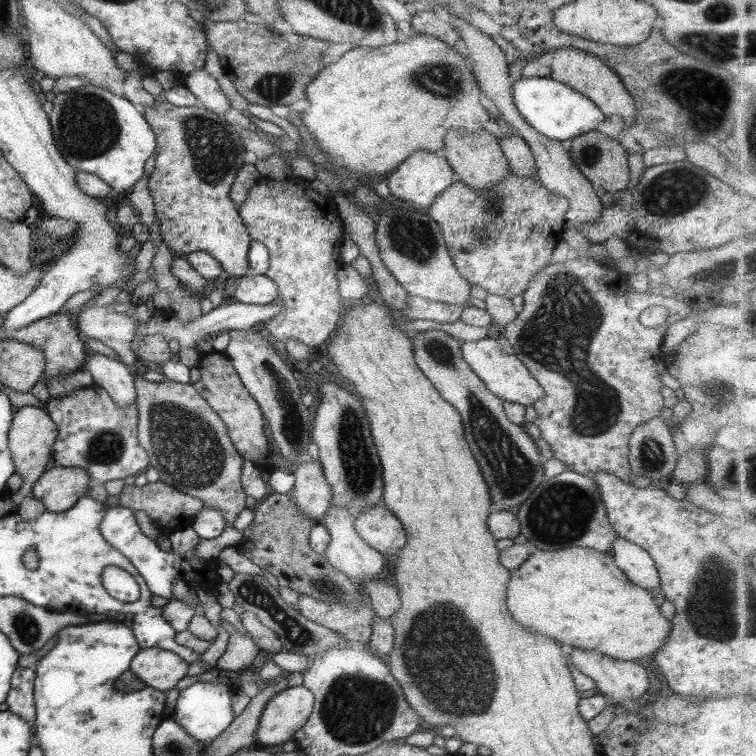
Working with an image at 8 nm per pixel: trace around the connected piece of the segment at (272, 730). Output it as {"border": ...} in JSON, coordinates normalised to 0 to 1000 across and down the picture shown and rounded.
{"border":[[[399,906],[378,909],[358,921],[341,950],[337,976],[353,987],[386,978],[388,970],[409,950],[414,923]]]}

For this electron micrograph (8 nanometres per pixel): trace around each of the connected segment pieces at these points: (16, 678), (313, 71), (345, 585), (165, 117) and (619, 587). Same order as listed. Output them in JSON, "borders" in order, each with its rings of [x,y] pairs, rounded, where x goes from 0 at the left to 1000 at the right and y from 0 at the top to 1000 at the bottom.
{"borders":[[[[20,881],[20,888],[13,897],[12,914],[9,915],[7,931],[9,939],[24,944],[32,954],[36,954],[42,963],[42,979],[45,974],[45,929],[44,906],[46,888],[37,884]]],[[[274,28],[269,32],[272,60],[287,71],[290,85],[295,87],[303,106],[308,110],[316,127],[327,132],[332,139],[357,142],[360,139],[382,139],[392,132],[402,130],[402,116],[411,108],[411,104],[426,91],[426,69],[435,56],[405,49],[390,60],[380,57],[366,44],[357,42],[345,33],[313,28]]],[[[361,652],[343,663],[332,680],[331,692],[320,700],[313,728],[339,750],[364,762],[368,775],[382,778],[397,788],[409,788],[427,798],[444,796],[463,804],[485,800],[479,776],[452,757],[443,754],[425,733],[417,733],[407,721],[410,698],[418,689],[409,687],[392,671],[384,653]]],[[[216,131],[192,140],[187,148],[206,180],[205,221],[196,233],[194,251],[204,267],[204,286],[214,319],[233,339],[263,331],[274,332],[302,365],[320,366],[328,362],[331,312],[313,282],[315,275],[302,258],[303,246],[308,243],[316,222],[329,212],[311,168],[300,163],[295,153],[269,142],[231,140]]],[[[753,724],[739,728],[713,728],[673,758],[669,770],[668,802],[676,817],[692,832],[731,845],[739,854],[758,858],[787,860],[813,874],[837,874],[853,865],[869,862],[877,844],[888,833],[886,821],[872,812],[861,788],[837,775],[810,737],[779,724]]]]}

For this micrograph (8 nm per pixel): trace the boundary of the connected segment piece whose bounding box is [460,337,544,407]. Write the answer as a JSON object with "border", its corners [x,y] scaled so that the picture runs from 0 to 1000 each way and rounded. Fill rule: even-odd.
{"border":[[[642,446],[632,451],[610,454],[608,464],[611,475],[620,483],[620,487],[634,499],[642,513],[657,526],[696,538],[720,522],[718,515],[700,495],[697,485],[687,479],[681,470],[668,467],[655,448]]]}

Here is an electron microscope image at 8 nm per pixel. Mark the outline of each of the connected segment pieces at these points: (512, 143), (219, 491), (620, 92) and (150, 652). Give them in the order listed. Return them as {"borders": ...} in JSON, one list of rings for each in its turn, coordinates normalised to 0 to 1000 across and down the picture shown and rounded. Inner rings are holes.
{"borders":[[[[675,176],[660,183],[659,192],[671,212],[673,228],[684,234],[702,234],[708,230],[704,201],[687,179]]],[[[177,501],[180,516],[183,589],[193,598],[197,616],[209,624],[216,640],[269,663],[292,680],[299,696],[324,672],[317,630],[321,607],[308,593],[300,569],[283,542],[266,526],[253,507],[197,505]]],[[[743,61],[731,69],[726,103],[741,108],[780,132],[792,146],[800,160],[817,155],[828,167],[833,167],[841,155],[839,134],[823,112],[819,102],[803,90],[788,74],[754,61]]],[[[185,858],[173,870],[171,885],[193,910],[220,918],[231,903],[245,894],[249,880],[226,861],[212,858]]]]}

